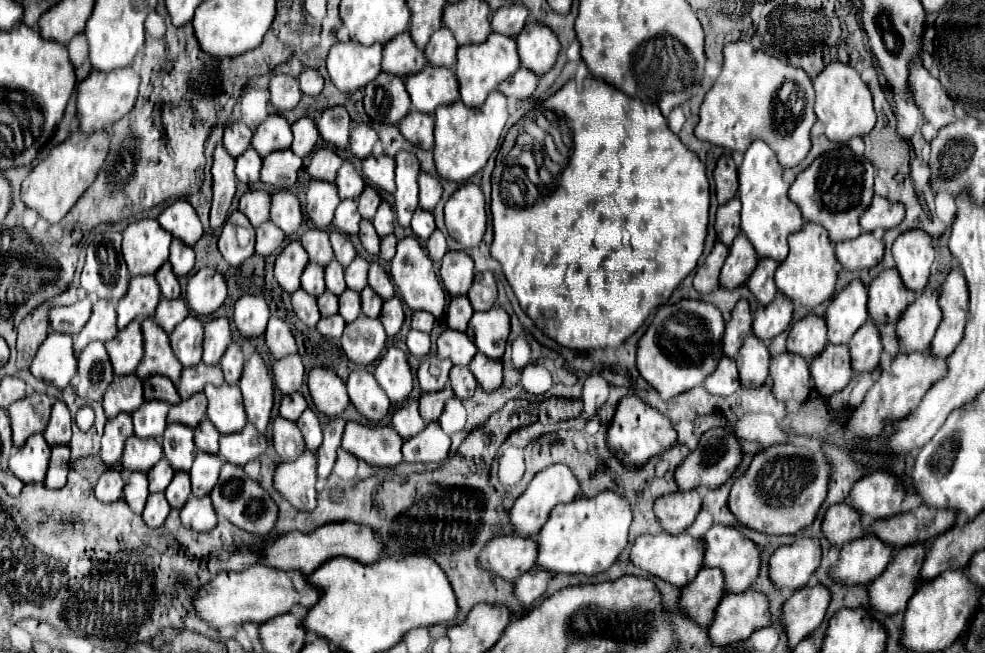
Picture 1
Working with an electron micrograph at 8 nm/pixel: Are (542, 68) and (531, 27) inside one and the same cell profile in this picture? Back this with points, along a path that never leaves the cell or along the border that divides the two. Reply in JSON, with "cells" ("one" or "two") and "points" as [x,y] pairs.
{"cells":"one","points":[[546,62]]}

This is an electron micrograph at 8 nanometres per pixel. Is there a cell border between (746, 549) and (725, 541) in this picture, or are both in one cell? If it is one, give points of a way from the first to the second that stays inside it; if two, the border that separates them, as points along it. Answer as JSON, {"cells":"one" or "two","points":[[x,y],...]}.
{"cells":"one","points":[[736,539]]}

